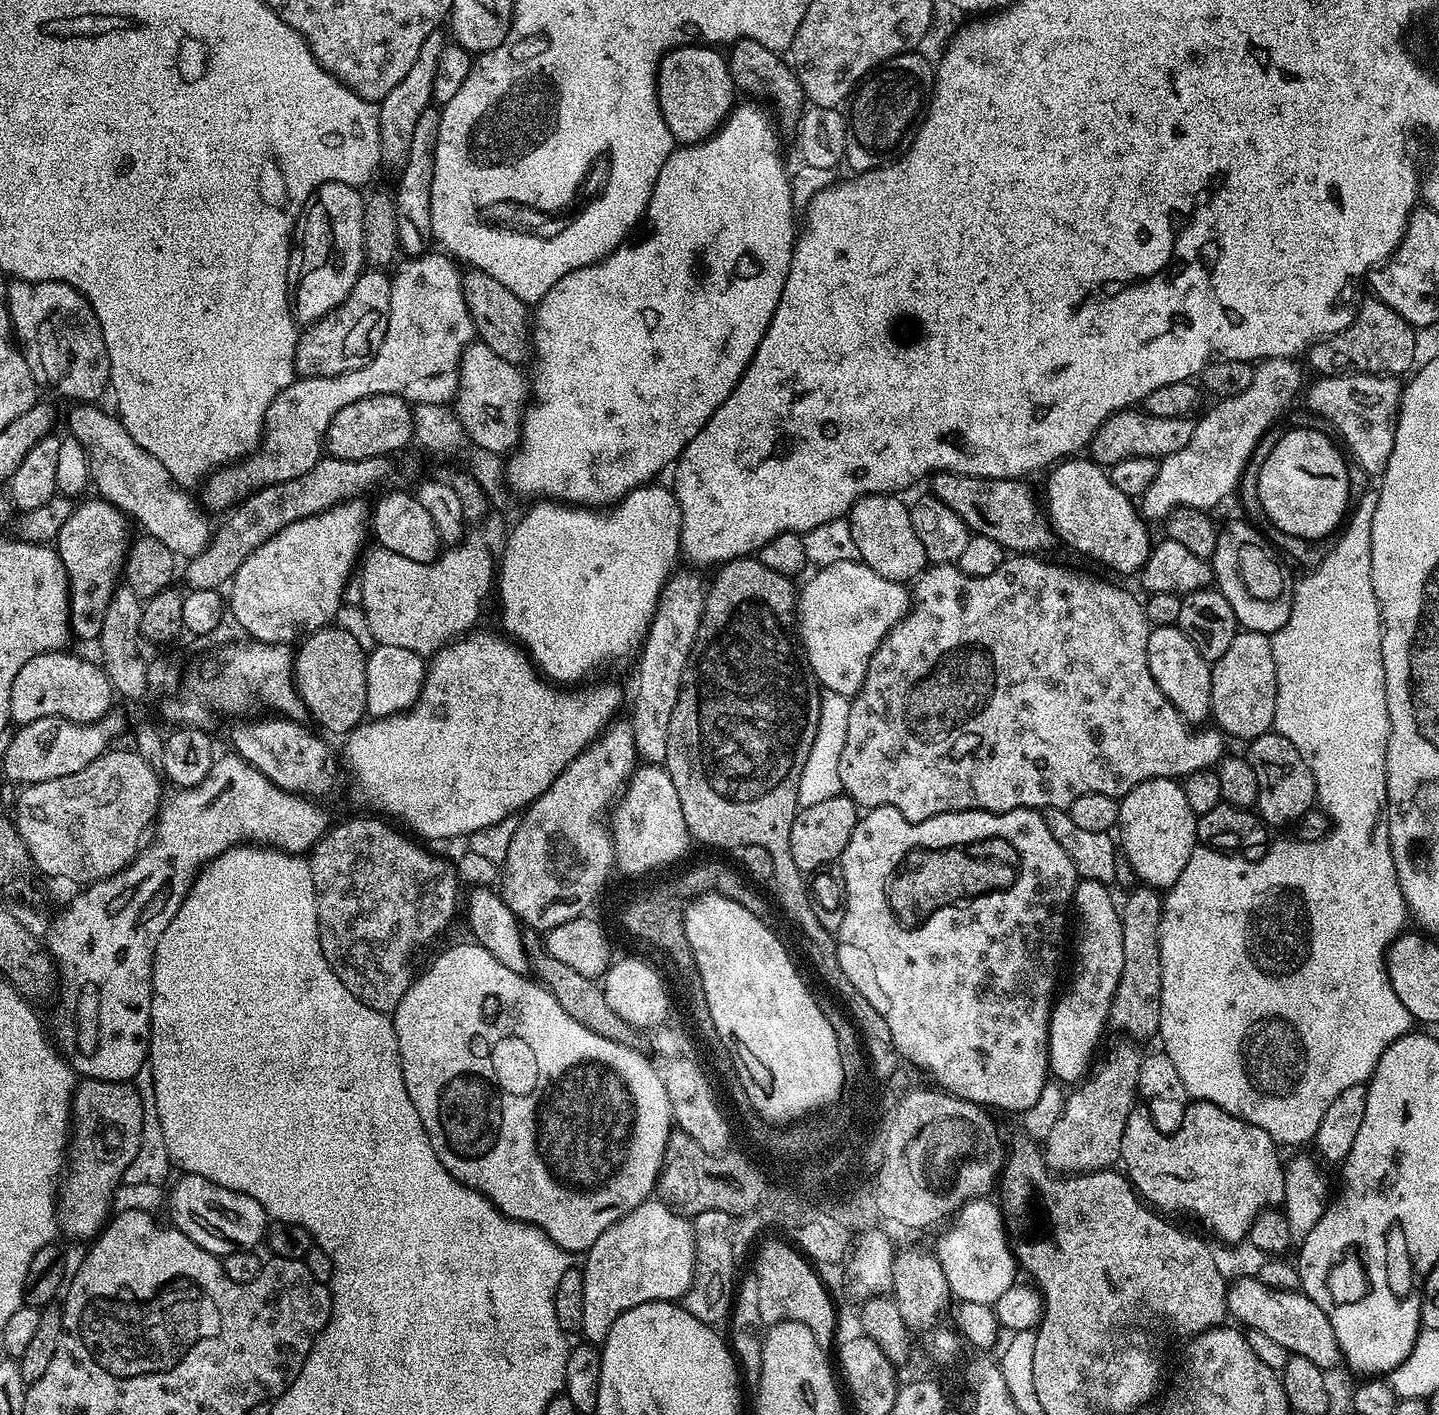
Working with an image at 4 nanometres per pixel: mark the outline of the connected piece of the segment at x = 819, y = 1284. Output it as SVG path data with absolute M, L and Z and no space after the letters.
M776 1239L766 1241L756 1252L754 1275L758 1278L758 1306L765 1325L783 1320L802 1322L802 1326L810 1326L810 1334L818 1338L823 1348L831 1349L836 1312L819 1274L815 1272L817 1269L787 1239Z

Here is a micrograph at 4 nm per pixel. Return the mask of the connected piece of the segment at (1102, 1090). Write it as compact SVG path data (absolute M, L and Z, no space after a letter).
M1120 1038L1120 1041L1109 1050L1104 1065L1067 1093L1062 1114L1058 1122L1054 1122L1054 1130L1050 1130L1042 1144L1049 1168L1060 1174L1098 1172L1111 1169L1115 1165L1112 1163L1120 1160L1126 1118L1130 1116L1138 1100L1136 1083L1140 1073L1142 1052L1135 1046L1137 1047L1135 1043Z

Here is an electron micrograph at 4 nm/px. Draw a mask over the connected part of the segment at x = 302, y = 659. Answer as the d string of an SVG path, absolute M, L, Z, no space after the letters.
M325 626L307 633L299 644L300 649L295 649L292 661L292 679L307 715L313 716L328 732L351 732L368 711L366 651L358 644L358 639L337 626Z

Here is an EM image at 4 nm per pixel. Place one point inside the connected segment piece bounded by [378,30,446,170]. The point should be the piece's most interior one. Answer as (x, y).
(399, 111)

